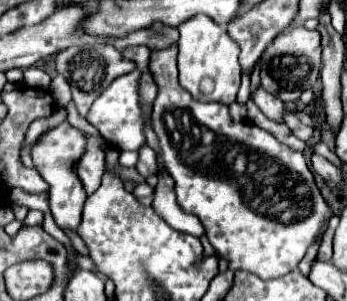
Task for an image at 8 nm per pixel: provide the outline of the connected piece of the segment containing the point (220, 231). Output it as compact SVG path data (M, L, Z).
M177 46L151 52L151 72L159 86L151 126L159 136L163 160L175 180L179 206L201 220L211 246L229 262L231 270L249 270L263 280L279 278L295 270L323 220L331 216L331 208L323 200L303 154L281 144L273 134L257 128L249 120L233 122L227 104L199 102L183 90L177 80Z

